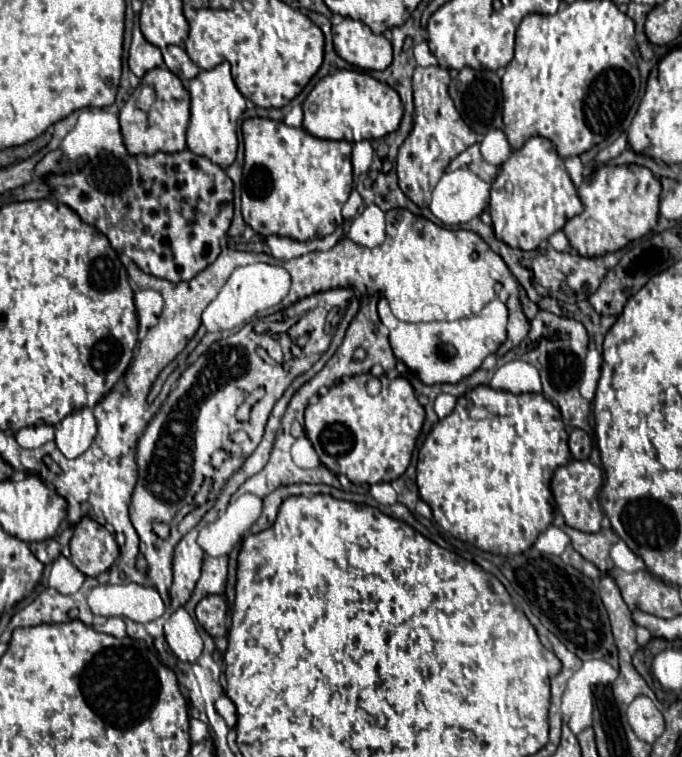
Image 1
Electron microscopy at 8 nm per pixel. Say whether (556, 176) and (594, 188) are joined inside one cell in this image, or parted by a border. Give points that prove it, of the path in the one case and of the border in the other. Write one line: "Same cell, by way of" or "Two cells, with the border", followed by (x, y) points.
Two cells, with the border (562, 230), (570, 218), (582, 213), (583, 204), (578, 196), (577, 187)

